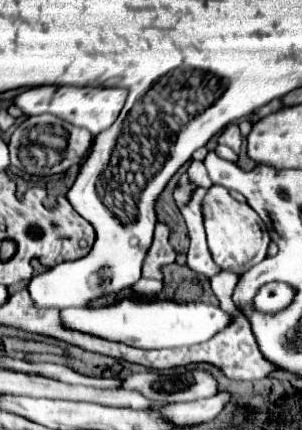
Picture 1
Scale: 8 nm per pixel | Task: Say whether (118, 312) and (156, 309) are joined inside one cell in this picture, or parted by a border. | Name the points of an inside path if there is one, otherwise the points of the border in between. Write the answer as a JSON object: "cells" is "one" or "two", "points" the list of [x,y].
{"cells":"one","points":[[137,312]]}

